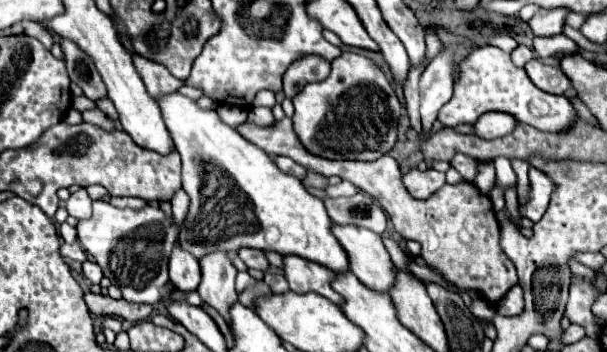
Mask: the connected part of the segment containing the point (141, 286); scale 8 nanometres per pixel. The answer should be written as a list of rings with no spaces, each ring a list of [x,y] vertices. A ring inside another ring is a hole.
[[[94,201],[92,209],[92,217],[86,221],[82,219],[76,225],[82,249],[92,255],[104,275],[122,289],[122,297],[126,301],[150,305],[160,301],[168,281],[168,257],[178,237],[174,221],[156,207],[132,211],[116,209],[108,201]]]

